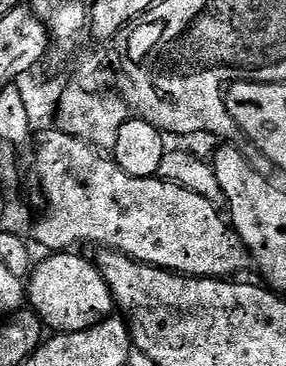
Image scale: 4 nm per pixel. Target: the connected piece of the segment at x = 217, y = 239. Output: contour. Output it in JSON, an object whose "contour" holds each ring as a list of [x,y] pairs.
{"contour":[[[61,130],[46,132],[38,140],[38,180],[46,191],[46,200],[54,216],[46,216],[34,228],[35,245],[43,244],[50,254],[77,249],[77,244],[95,244],[95,249],[119,252],[141,264],[165,268],[180,276],[203,278],[234,278],[237,272],[251,267],[250,251],[237,236],[230,221],[218,213],[219,205],[176,181],[161,180],[158,176],[132,178],[103,149],[84,142]]]}

